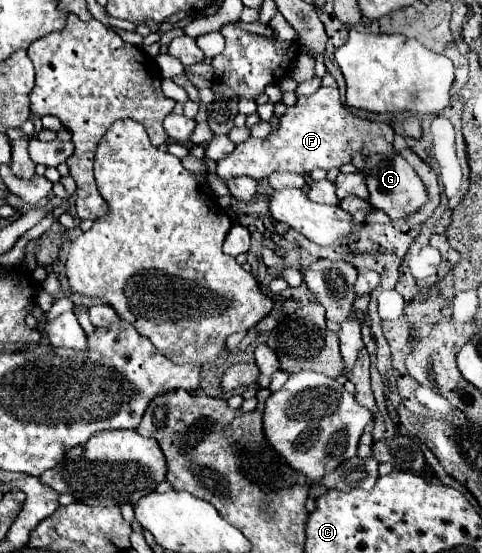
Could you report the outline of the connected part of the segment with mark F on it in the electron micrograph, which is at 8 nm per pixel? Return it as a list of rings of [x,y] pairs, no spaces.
[[[320,87],[308,97],[298,97],[294,107],[288,107],[280,117],[280,127],[264,139],[248,139],[236,145],[236,149],[216,163],[216,175],[226,181],[230,177],[252,177],[256,181],[268,179],[276,171],[310,173],[312,169],[330,171],[350,163],[356,153],[368,157],[376,153],[392,153],[394,129],[388,123],[368,121],[352,115],[348,107],[340,103],[336,87]]]

